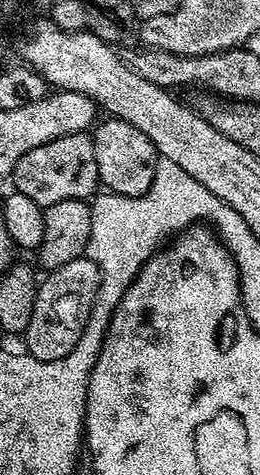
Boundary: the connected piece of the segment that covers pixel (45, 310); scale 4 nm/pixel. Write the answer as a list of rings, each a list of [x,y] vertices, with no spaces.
[[[81,257],[62,265],[62,269],[47,272],[36,289],[34,313],[30,313],[30,325],[23,332],[22,339],[27,354],[38,361],[65,359],[78,345],[78,337],[86,329],[94,309],[94,297],[100,288],[100,270],[92,259]]]

